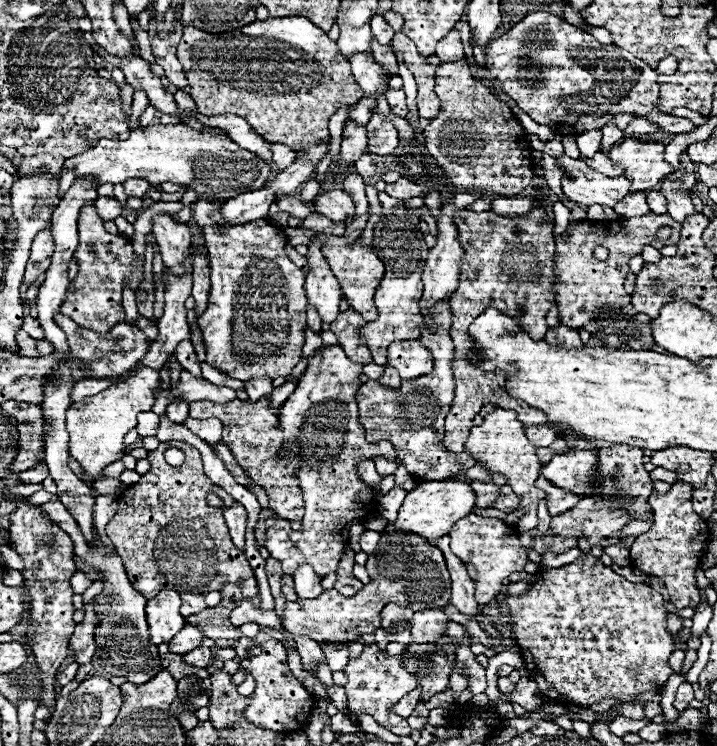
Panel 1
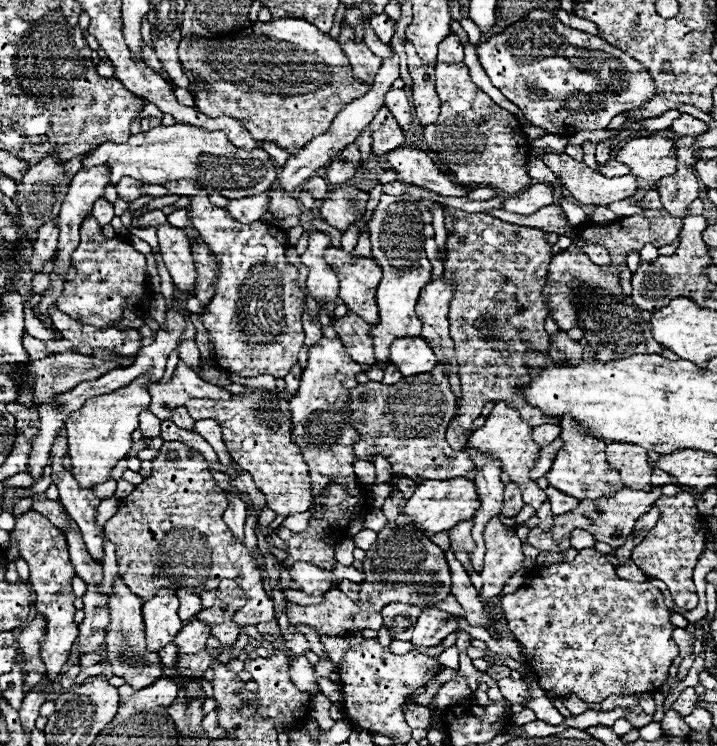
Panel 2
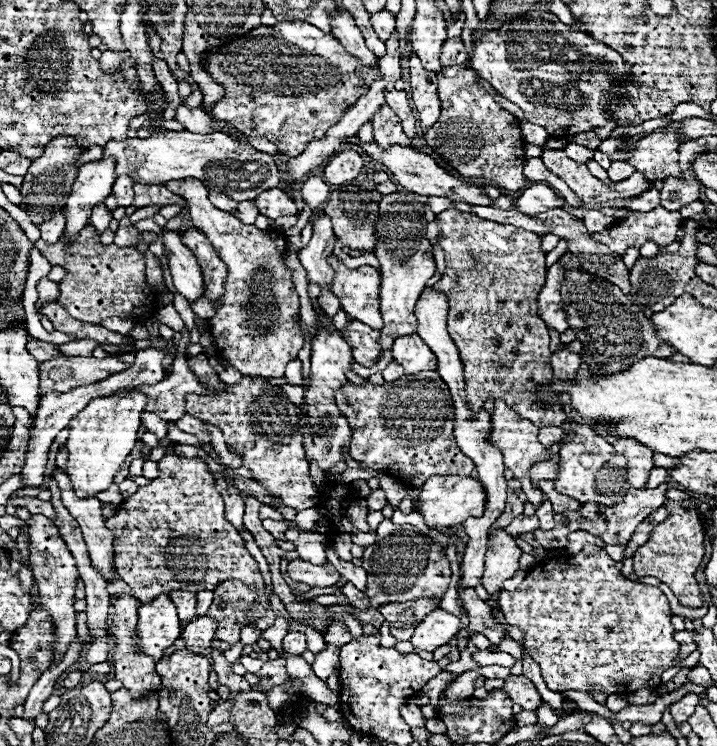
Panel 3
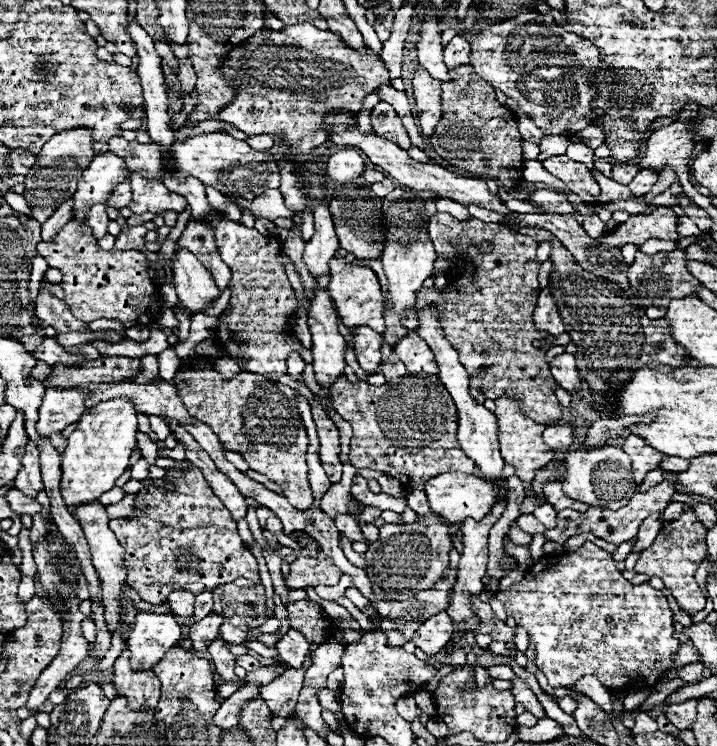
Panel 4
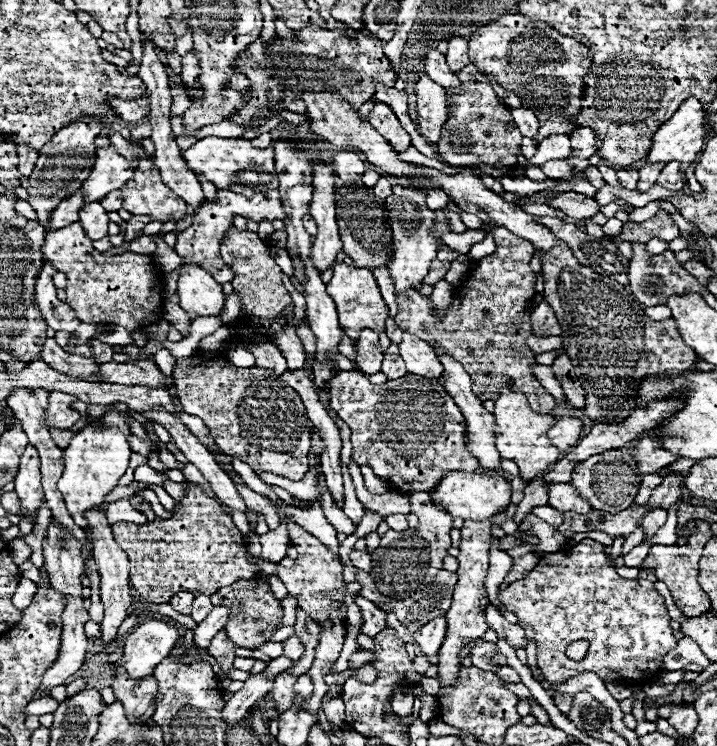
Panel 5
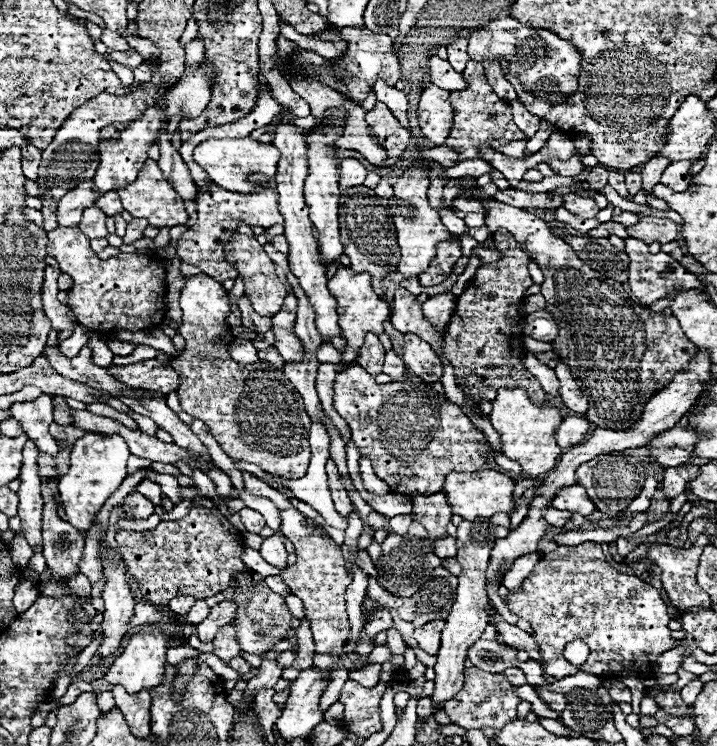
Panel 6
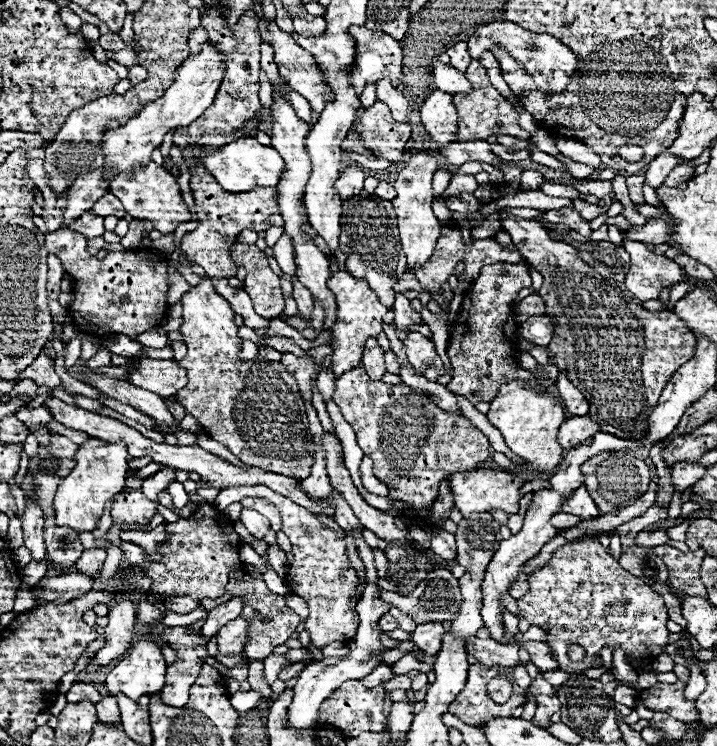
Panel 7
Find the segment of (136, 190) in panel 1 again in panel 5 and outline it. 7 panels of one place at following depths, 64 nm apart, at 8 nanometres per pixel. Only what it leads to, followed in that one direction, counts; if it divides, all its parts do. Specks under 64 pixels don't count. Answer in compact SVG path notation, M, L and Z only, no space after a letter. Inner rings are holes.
M116 190L116 192L110 192L104 200L100 200L100 204L108 210L108 212L118 212L124 204L124 198L122 198L122 190Z

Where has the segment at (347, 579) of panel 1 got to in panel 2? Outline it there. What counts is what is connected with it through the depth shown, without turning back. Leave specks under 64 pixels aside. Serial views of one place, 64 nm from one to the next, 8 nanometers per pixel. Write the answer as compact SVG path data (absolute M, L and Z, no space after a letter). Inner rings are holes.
M346 538L346 540L342 540L340 542L340 548L336 548L336 560L340 562L340 564L344 564L344 566L350 566L352 562L354 562L354 558L352 558L352 550L354 550L356 546L354 546L354 542L350 540L350 538ZM340 580L336 588L338 588L338 590L342 590L346 596L350 596L352 600L356 600L356 598L358 598L358 592L360 592L360 584L350 582L350 580Z

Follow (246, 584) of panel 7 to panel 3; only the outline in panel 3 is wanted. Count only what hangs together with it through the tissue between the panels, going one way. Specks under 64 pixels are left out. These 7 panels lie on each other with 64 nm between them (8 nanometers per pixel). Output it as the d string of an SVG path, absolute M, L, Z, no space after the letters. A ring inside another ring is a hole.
M226 580L214 590L214 602L206 616L218 622L216 638L228 644L240 640L240 630L248 624L244 612L256 600L256 592L242 582Z

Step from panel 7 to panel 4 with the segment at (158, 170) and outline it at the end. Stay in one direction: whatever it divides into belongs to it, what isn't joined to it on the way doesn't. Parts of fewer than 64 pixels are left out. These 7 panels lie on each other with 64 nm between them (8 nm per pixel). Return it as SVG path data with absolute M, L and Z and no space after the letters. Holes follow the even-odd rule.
M130 176L132 184L132 202L128 208L134 214L154 212L162 214L164 210L176 210L182 212L188 204L182 196L176 196L174 192L168 192L160 180L144 180L142 176Z

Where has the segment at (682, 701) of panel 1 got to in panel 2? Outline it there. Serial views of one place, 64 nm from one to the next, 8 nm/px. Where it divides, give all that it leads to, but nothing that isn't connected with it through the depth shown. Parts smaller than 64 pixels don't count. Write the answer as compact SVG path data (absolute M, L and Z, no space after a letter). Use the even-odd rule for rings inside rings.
M684 688L680 694L678 694L678 698L676 698L676 702L672 704L672 708L680 714L680 716L686 716L692 708L694 708L694 704L696 704L696 692L694 692L694 688Z

